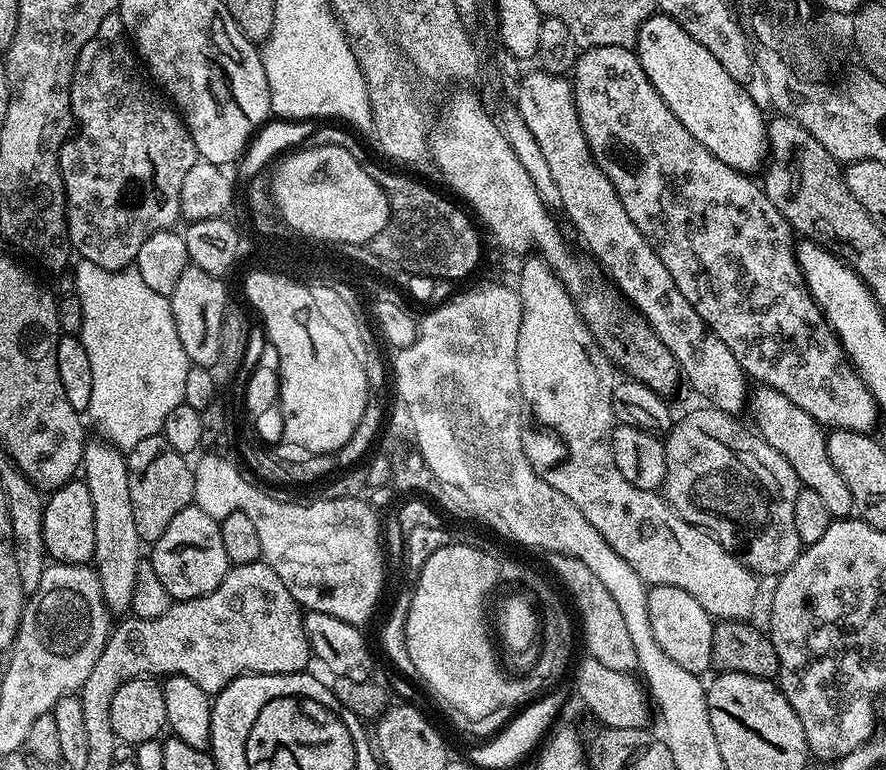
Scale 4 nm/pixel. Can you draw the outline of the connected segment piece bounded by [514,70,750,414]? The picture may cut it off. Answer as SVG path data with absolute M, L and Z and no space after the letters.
M543 70L524 72L514 93L514 107L522 114L530 134L534 134L534 142L538 142L550 166L550 175L558 182L563 215L568 215L593 258L608 268L613 282L620 287L619 295L629 300L627 303L643 316L654 334L658 334L662 346L674 354L681 377L704 399L701 401L723 412L740 414L743 408L745 411L750 400L749 377L744 375L742 366L738 366L738 358L730 354L726 342L708 329L706 322L698 318L698 310L694 310L682 290L674 286L670 270L666 270L662 258L658 258L650 242L646 242L642 230L630 222L630 214L626 214L618 190L614 190L610 178L596 165L576 113L573 81L567 75L555 76Z

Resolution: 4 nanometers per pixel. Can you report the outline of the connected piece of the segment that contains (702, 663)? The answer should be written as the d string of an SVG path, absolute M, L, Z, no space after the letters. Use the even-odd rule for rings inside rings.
M678 586L649 587L648 609L650 610L650 626L654 626L654 638L658 638L658 646L678 662L678 666L686 666L686 670L704 674L707 668L713 667L712 647L714 646L714 617L702 606L698 606L698 598L686 594L686 590L678 590Z

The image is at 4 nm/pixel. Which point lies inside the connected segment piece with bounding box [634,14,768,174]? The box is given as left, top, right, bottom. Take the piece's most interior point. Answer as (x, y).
(719, 111)

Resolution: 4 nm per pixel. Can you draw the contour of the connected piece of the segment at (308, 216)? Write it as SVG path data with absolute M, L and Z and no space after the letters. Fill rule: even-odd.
M304 146L289 151L274 169L274 195L280 200L276 212L283 212L296 228L304 228L305 234L332 236L332 240L345 240L349 246L367 245L392 213L371 171L342 146Z

